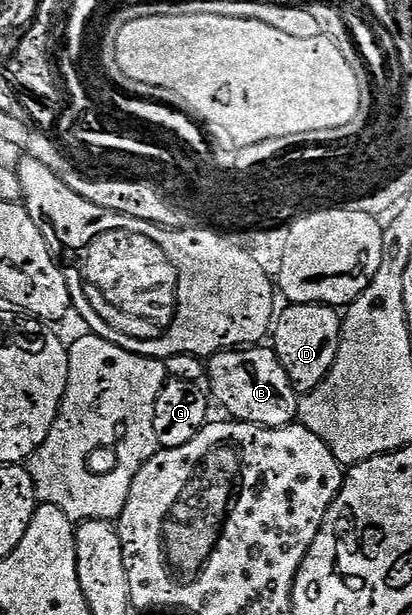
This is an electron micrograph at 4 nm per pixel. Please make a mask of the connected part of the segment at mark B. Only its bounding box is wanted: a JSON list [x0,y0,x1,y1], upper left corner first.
[208,344,300,428]

